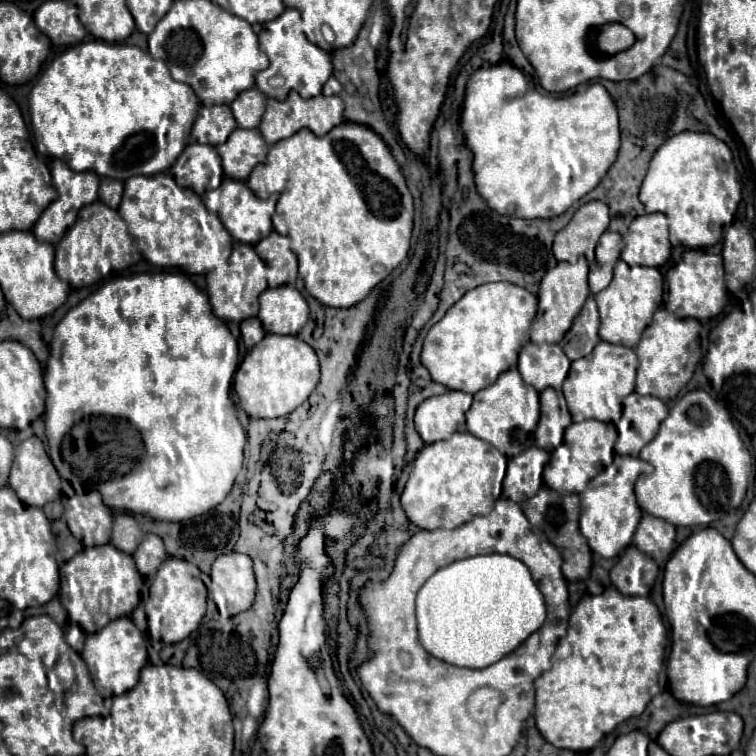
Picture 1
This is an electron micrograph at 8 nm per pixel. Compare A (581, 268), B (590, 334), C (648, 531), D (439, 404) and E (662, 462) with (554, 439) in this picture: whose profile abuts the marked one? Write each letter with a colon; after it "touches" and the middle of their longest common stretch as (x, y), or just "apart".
A: apart
B: apart
C: apart
D: apart
E: apart

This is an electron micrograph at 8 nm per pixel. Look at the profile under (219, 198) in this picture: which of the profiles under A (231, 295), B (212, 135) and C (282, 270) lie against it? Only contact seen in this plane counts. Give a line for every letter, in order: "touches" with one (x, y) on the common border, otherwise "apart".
A: touches (245, 243)
B: apart
C: touches (264, 237)

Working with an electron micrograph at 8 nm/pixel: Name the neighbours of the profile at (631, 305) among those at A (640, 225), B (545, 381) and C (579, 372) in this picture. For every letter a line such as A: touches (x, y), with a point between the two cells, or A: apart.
A: touches (638, 265)
B: apart
C: touches (617, 344)

